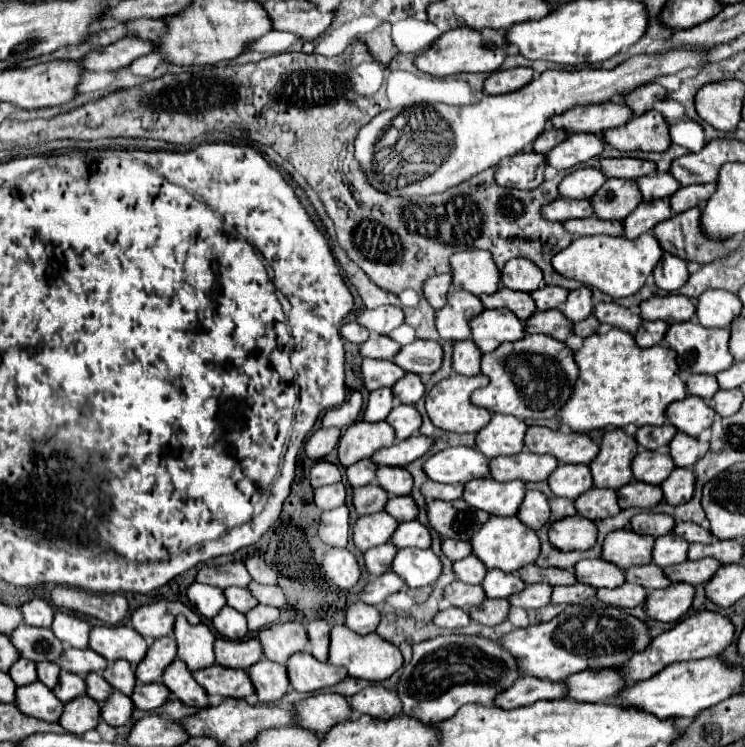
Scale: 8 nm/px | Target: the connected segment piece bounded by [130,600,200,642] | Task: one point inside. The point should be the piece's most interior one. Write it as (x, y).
(156, 620)

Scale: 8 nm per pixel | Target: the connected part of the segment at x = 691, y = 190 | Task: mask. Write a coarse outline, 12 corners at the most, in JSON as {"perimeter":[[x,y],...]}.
{"perimeter":[[716,184],[678,188],[670,196],[674,214],[702,206]]}

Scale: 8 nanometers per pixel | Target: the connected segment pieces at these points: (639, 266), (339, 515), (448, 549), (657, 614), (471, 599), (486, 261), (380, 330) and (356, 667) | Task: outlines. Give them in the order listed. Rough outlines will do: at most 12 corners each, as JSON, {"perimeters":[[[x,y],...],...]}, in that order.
{"perimeters":[[[650,232],[582,236],[552,268],[612,298],[636,294],[662,248]],[[346,506],[322,512],[318,536],[324,544],[348,544]],[[442,540],[442,554],[452,562],[470,556],[468,542]],[[694,586],[648,590],[652,620],[676,622],[690,610]],[[454,580],[444,598],[456,608],[478,606],[486,600],[480,586]],[[490,252],[450,258],[452,288],[494,294],[500,270]],[[380,306],[360,312],[356,322],[388,336],[404,322],[402,308]],[[346,626],[330,632],[328,664],[382,682],[402,654],[378,634]]]}

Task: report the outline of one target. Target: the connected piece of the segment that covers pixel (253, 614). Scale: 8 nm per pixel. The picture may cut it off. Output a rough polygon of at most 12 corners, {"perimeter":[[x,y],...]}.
{"perimeter":[[256,606],[246,612],[250,632],[278,620],[278,608]]}

